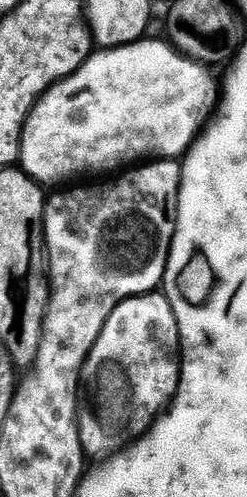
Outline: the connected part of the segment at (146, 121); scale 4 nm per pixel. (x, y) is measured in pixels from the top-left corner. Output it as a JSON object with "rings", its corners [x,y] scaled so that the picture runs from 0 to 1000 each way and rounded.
{"rings":[[[591,74],[547,87],[518,87],[506,95],[445,95],[397,101],[360,113],[356,123],[300,151],[275,151],[267,159],[227,167],[154,199],[130,227],[117,229],[117,241],[101,245],[101,258],[85,270],[81,334],[154,368],[194,372],[194,368],[247,368],[263,358],[360,340],[474,340],[482,336],[506,340],[526,332],[567,330],[575,324],[713,322],[721,316],[745,314],[765,298],[781,294],[806,266],[834,254],[838,241],[866,229],[887,207],[887,167],[883,161],[874,167],[846,153],[846,143],[842,133],[781,125],[777,119],[761,119],[753,111],[733,109],[713,95],[680,85],[656,82],[648,87],[644,80],[615,78],[615,74]]]}

